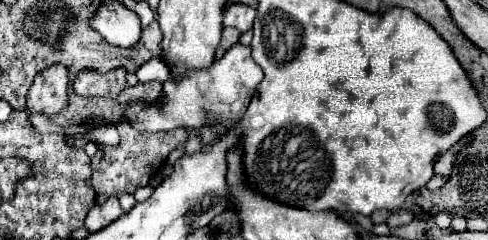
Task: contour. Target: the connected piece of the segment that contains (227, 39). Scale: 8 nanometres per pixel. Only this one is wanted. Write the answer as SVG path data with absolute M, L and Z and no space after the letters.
M224 28L224 32L222 32L222 40L220 40L220 44L218 44L218 52L216 52L216 56L222 58L224 52L226 52L232 44L238 42L238 38L240 38L240 30L236 30L236 28Z

